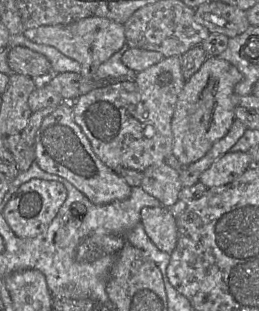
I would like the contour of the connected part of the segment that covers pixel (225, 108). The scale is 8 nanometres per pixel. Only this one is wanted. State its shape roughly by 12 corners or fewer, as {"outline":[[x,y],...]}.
{"outline":[[207,57],[185,81],[171,120],[187,166],[224,137],[242,74]]}

